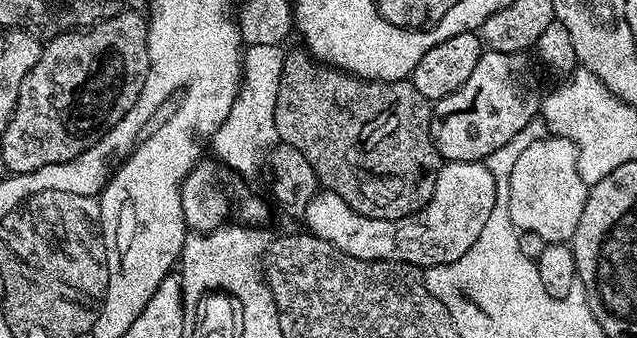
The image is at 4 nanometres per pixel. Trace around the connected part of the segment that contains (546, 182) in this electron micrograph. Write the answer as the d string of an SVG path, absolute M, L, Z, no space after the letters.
M553 134L526 146L512 173L511 220L520 232L532 231L544 244L567 243L581 221L589 184L577 173L577 149Z

